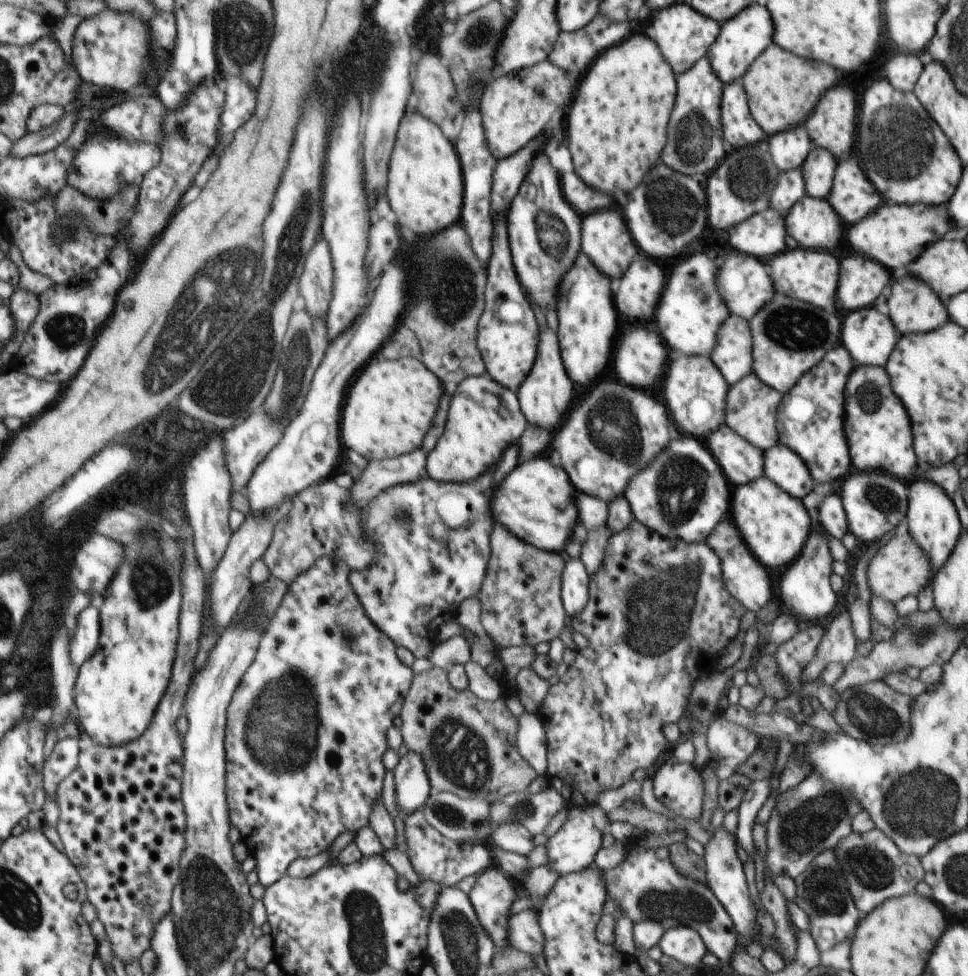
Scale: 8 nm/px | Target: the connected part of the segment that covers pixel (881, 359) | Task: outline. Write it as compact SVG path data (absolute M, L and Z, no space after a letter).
M874 305L866 308L860 308L856 312L850 312L844 320L841 332L841 346L850 352L850 356L854 360L855 365L868 365L885 367L890 354L896 344L900 334L896 330L896 326L892 324L888 314L882 314Z

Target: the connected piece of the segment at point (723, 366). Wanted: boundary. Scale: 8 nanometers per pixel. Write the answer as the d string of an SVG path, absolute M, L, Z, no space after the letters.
M731 314L716 334L716 346L709 356L729 385L752 374L752 330L750 322Z

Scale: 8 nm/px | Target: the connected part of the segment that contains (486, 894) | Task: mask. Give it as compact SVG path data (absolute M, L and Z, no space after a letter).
M491 868L478 874L468 894L482 928L498 952L512 948L508 944L508 920L512 918L511 907L520 896L503 870Z

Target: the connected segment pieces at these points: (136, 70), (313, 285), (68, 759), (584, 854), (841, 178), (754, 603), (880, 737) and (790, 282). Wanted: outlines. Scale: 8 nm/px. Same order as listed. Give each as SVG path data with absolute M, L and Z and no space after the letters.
M104 9L100 14L84 20L78 25L72 40L71 58L84 82L98 86L109 86L122 92L138 87L150 68L148 42L150 40L149 22L134 18L128 12Z
M319 238L306 256L306 264L299 278L300 295L304 298L304 311L326 322L334 286L334 266L326 239Z
M76 737L57 740L52 754L45 758L45 783L43 784L45 796L56 802L56 791L62 780L70 776L78 768L80 748Z
M596 807L571 808L568 811L566 822L560 830L546 842L548 864L551 870L560 875L568 875L594 866L597 852L602 848L603 833L610 820L606 818L608 810Z
M849 157L838 161L827 200L845 226L856 224L884 204L883 197L866 178L863 168L859 168L857 160Z
M746 544L738 545L722 558L722 580L734 600L754 614L772 598L771 582L764 564L750 552Z
M867 682L842 692L832 716L845 735L882 746L896 744L896 742L904 742L910 736L912 700L914 696L898 694L886 682Z
M791 246L794 250L782 252L774 258L770 258L768 262L770 278L774 284L774 290L792 298L798 298L802 302L814 304L824 308L826 312L836 312L834 302L836 299L836 290L838 290L838 272L840 272L840 260L836 260L834 256L830 256L828 252L820 252L820 250L805 249L798 246Z

